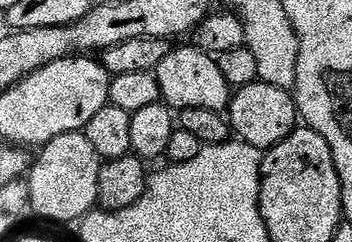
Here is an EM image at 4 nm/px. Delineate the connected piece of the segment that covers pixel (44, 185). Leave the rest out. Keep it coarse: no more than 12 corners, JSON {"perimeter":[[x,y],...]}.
{"perimeter":[[54,136],[26,175],[31,213],[79,223],[100,201],[100,154]]}

